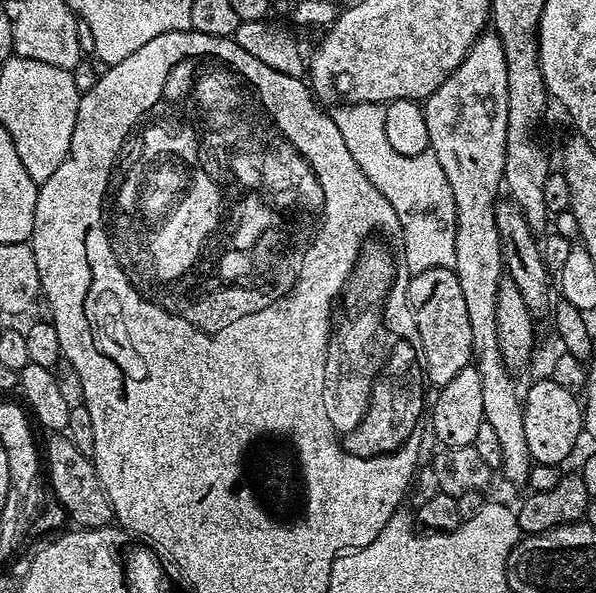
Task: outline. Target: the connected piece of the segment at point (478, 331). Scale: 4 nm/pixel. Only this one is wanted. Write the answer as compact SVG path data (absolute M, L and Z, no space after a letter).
M486 31L481 34L480 37L477 38L477 42L471 48L469 49L468 55L463 59L463 63L459 63L459 67L455 67L455 71L453 74L446 79L446 81L443 82L441 86L436 89L432 95L429 97L426 97L424 102L423 102L423 108L424 108L424 113L425 113L425 119L426 119L426 125L427 125L427 135L429 136L429 146L428 148L433 152L435 155L435 159L439 159L439 167L443 167L443 175L447 175L447 183L451 183L451 195L455 199L455 215L457 216L457 226L455 227L455 259L453 260L452 263L452 270L454 273L457 274L457 278L459 279L459 287L463 291L463 300L465 302L465 306L467 307L467 320L468 322L471 323L471 347L473 348L473 360L472 364L477 368L479 371L479 379L483 383L483 415L485 416L485 424L489 425L492 427L492 429L495 430L495 435L499 439L499 448L502 452L502 459L501 459L501 467L499 470L500 476L503 475L506 477L507 480L510 481L511 484L513 485L522 485L524 486L526 482L528 482L529 479L529 471L531 467L534 465L534 459L529 454L527 451L527 435L524 434L523 432L523 413L521 411L521 407L523 404L522 398L519 396L519 389L517 393L517 385L515 382L512 381L511 378L509 378L509 373L510 370L507 368L506 364L504 361L501 359L501 352L497 350L497 320L495 319L495 307L497 306L497 292L499 291L499 287L501 286L502 280L503 280L503 262L501 260L501 236L499 235L497 231L497 224L495 223L495 207L497 206L497 202L499 200L499 194L497 192L502 192L503 189L503 182L505 179L505 176L503 175L503 163L505 162L505 148L507 147L507 123L509 120L507 119L507 111L509 108L507 107L507 99L509 96L507 95L507 59L503 55L503 43L497 38L497 34L492 32L492 31Z

